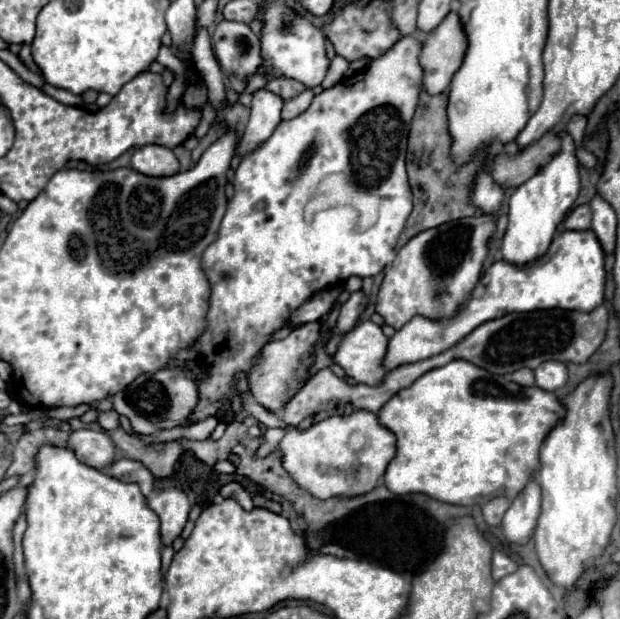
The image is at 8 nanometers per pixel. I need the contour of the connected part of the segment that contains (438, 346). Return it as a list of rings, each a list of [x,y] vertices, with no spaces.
[[[562,231],[554,237],[550,249],[528,265],[512,265],[508,261],[494,261],[488,273],[474,287],[466,307],[462,307],[448,321],[432,321],[428,317],[412,317],[396,335],[390,339],[386,355],[386,369],[394,369],[404,363],[416,363],[438,355],[484,321],[504,317],[504,313],[528,313],[536,309],[576,309],[590,313],[604,301],[604,249],[594,231]]]

